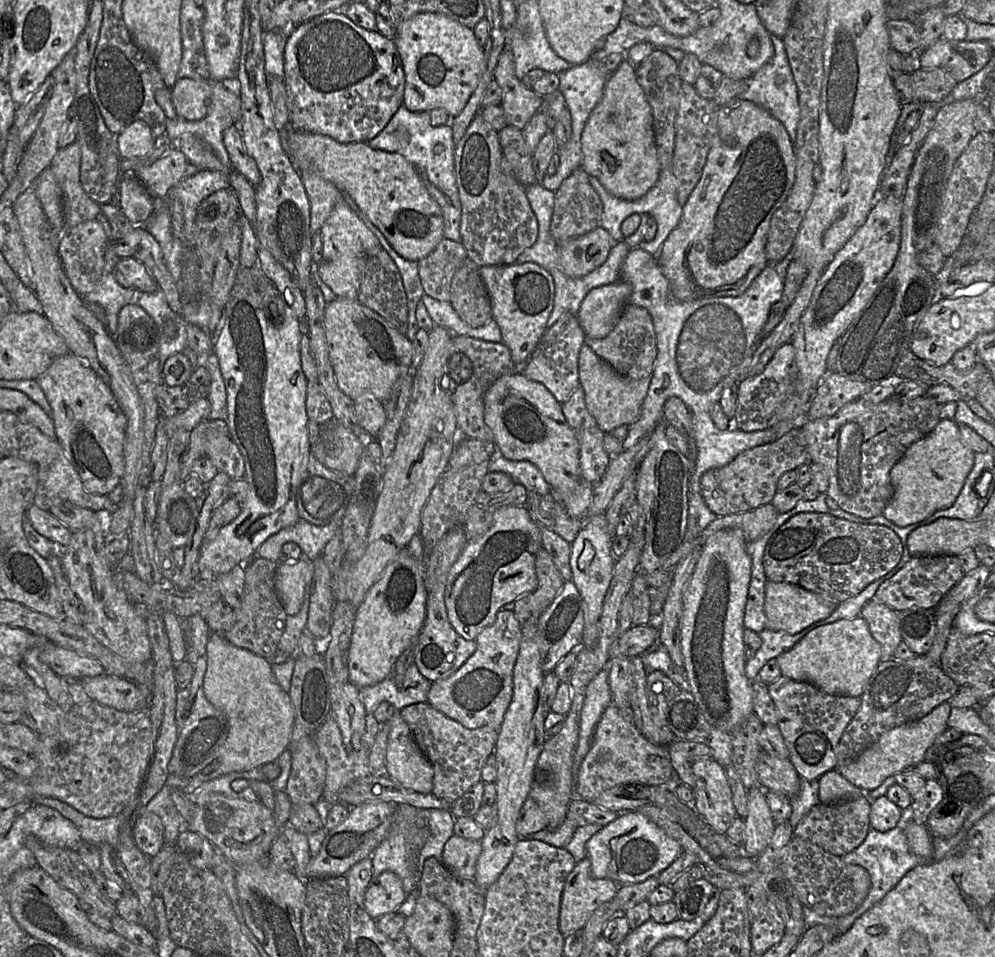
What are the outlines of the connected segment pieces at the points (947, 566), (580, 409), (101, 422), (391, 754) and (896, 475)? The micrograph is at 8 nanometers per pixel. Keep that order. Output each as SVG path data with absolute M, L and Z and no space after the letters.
M915 556L893 577L882 583L873 599L896 612L918 607L934 611L947 593L965 576L958 556Z
M577 387L568 401L562 404L564 416L574 431L580 446L581 474L585 482L596 485L610 463L603 446L603 432L590 414L585 402L584 390Z
M73 353L57 357L36 379L52 408L56 438L90 493L108 495L124 473L127 418L102 378Z
M396 710L385 724L389 730L386 775L408 790L423 794L432 793L433 767L417 746L400 712Z
M940 420L924 438L912 444L890 470L893 495L882 515L898 527L922 522L955 503L973 468L975 452L962 440L954 420Z

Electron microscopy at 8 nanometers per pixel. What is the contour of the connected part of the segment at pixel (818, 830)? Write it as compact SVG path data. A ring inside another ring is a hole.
M861 795L833 804L819 803L800 820L793 830L793 836L815 844L835 856L842 857L859 847L868 835L871 829L871 802L867 795Z

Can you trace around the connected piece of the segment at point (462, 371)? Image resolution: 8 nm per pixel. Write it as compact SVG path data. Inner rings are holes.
M452 335L444 362L442 388L453 404L459 435L494 443L493 432L484 420L484 396L498 378L514 371L515 363L503 342L493 343L469 336Z

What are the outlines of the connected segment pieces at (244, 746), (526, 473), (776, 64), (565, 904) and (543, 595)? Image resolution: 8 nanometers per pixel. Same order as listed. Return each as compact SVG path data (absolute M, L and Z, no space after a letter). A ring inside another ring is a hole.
M212 631L209 635L203 690L207 700L227 716L229 733L212 759L187 781L182 789L187 796L205 782L225 774L277 761L291 742L295 711L289 694L276 681L267 659L238 648L224 634Z
M497 453L490 459L488 470L509 475L514 483L522 484L528 493L535 492L539 496L550 493L550 485L546 482L543 474L529 461L512 461Z
M771 34L771 41L774 47L773 57L746 80L747 88L737 98L752 101L767 110L783 124L793 143L796 139L797 125L800 120L798 89L782 38ZM778 76L784 78L784 83L782 85L776 83L776 78Z
M588 857L578 861L567 876L561 895L559 911L559 929L563 937L583 929L592 913L603 903L611 901L617 890L618 884L611 879L595 878L591 872L591 862Z
M543 546L535 555L535 571L538 580L536 590L515 601L514 613L521 627L530 619L539 618L561 592L565 583L551 555Z

